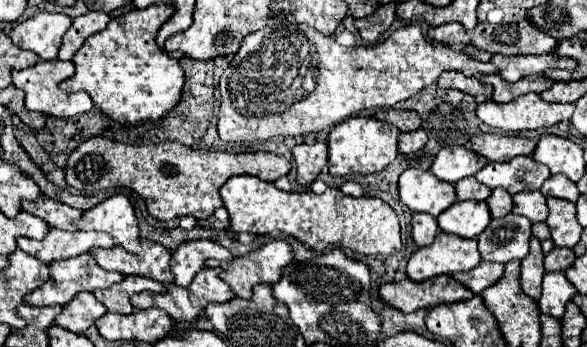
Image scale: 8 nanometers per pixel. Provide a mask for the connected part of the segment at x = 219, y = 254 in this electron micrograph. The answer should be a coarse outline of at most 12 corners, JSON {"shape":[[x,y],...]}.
{"shape":[[206,239],[180,243],[170,261],[174,283],[190,285],[206,259],[232,253]]}

